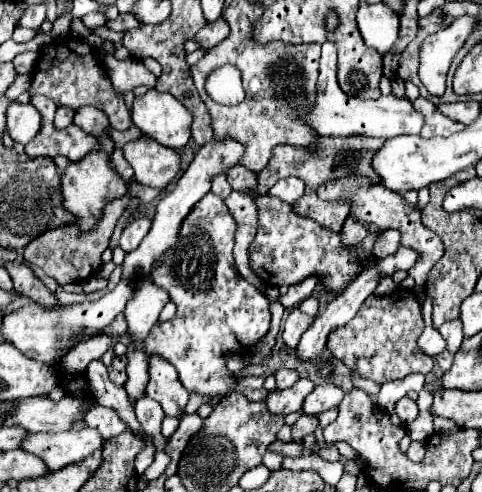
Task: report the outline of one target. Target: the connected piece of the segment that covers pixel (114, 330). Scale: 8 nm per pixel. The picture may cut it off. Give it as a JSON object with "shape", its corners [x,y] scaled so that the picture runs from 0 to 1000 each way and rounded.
{"shape":[[[245,638],[245,646],[237,646],[237,654],[232,654],[228,663],[220,663],[220,667],[212,671],[212,679],[249,683],[249,679],[257,679],[257,671],[261,671],[261,654],[257,654],[257,642],[253,642],[253,638]]]}

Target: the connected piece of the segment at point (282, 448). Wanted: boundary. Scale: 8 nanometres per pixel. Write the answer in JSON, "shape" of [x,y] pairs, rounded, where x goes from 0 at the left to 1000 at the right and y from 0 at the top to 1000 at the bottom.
{"shape":[[[564,898],[564,907],[556,907],[560,919],[577,919],[581,927],[598,927],[598,931],[618,931],[631,923],[631,907],[627,898]]]}

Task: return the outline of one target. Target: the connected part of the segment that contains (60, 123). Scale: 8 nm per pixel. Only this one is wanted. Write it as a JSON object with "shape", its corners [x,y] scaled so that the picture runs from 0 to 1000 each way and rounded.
{"shape":[[[120,220],[116,224],[116,240],[112,240],[112,256],[116,260],[137,260],[141,252],[149,252],[149,232],[154,232],[154,224],[149,220]]]}

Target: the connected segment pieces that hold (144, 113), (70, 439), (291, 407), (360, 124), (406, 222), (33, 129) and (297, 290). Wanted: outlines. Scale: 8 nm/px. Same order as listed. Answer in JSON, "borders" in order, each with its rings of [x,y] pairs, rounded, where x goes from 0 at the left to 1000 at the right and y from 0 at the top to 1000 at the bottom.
{"borders":[[[[311,179],[299,195],[282,195],[274,211],[274,248],[278,256],[307,280],[320,280],[336,297],[373,305],[394,285],[394,256],[398,256],[398,232],[386,224],[382,211],[373,211],[357,191],[336,191],[320,179]]],[[[195,870],[58,882],[41,902],[50,919],[87,931],[100,955],[124,955],[129,947],[141,947],[141,939],[162,939],[207,907],[212,890]]],[[[622,768],[610,785],[589,793],[568,793],[552,805],[552,829],[564,841],[593,846],[602,837],[622,837],[631,809],[651,793],[651,780],[635,768]]],[[[689,81],[668,89],[664,118],[664,159],[660,159],[660,199],[647,232],[635,248],[656,256],[664,276],[759,276],[759,280],[817,280],[830,274],[869,274],[880,256],[880,236],[859,224],[846,199],[826,199],[817,191],[788,195],[784,203],[730,199],[710,187],[699,163],[699,100]]],[[[718,358],[718,362],[685,366],[685,370],[668,374],[656,390],[668,407],[722,407],[722,411],[730,411],[726,443],[734,443],[751,455],[772,455],[788,467],[797,467],[797,463],[826,467],[834,476],[834,500],[855,504],[871,520],[863,528],[863,537],[846,549],[846,561],[859,565],[863,581],[876,581],[884,573],[888,553],[917,524],[917,516],[921,516],[917,488],[892,463],[876,459],[871,431],[863,427],[863,419],[842,415],[830,394],[813,394],[809,386],[797,386],[797,378],[776,374],[768,362],[759,362],[759,358]]],[[[21,207],[12,224],[12,264],[29,289],[54,297],[83,264],[83,228],[66,211]]],[[[639,565],[614,581],[602,581],[598,593],[589,602],[577,602],[577,614],[589,622],[589,626],[614,626],[627,610],[635,610],[639,602],[647,602],[656,585],[656,569],[651,565]]]]}

